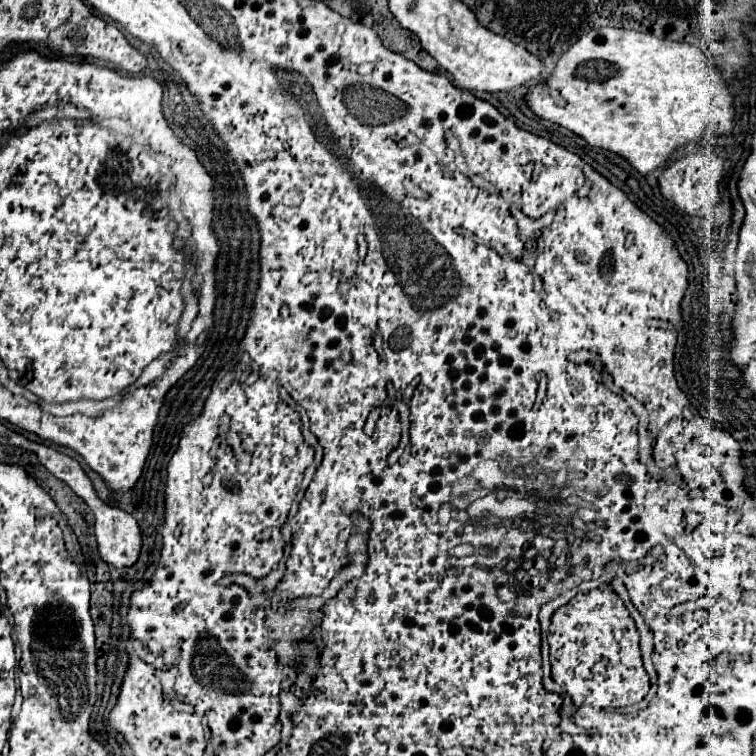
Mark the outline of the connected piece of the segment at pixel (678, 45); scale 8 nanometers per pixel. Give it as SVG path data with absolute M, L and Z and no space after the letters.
M599 28L599 30L589 30L587 34L583 34L575 44L573 48L569 48L569 52L563 52L563 56L557 60L553 72L545 78L545 82L539 82L539 84L531 84L527 88L527 94L523 96L525 104L531 108L533 114L537 114L539 118L543 120L549 120L549 122L555 122L571 132L575 132L577 136L581 136L585 142L589 142L591 146L595 148L601 148L601 150L609 150L621 158L625 158L639 174L649 174L649 172L655 172L657 168L661 168L665 164L665 160L669 160L669 156L683 144L689 144L689 142L697 142L701 140L707 132L709 132L709 126L711 122L715 122L715 132L727 140L731 140L731 130L733 130L733 98L731 94L727 92L727 84L723 82L721 78L721 72L717 68L711 68L709 66L709 60L707 56L697 48L697 46L691 46L691 44L683 44L683 42L671 42L671 40L661 40L661 38L655 38L653 34L643 34L643 32L635 32L635 30L623 30L623 28Z

